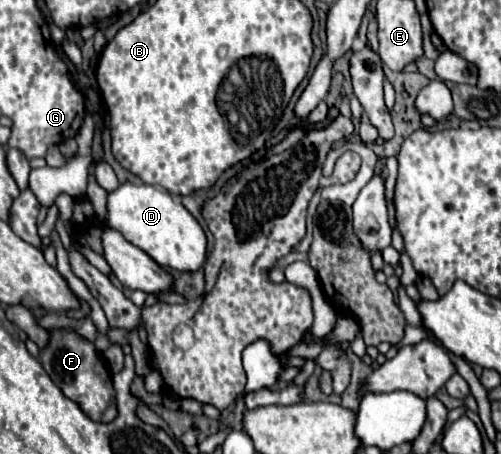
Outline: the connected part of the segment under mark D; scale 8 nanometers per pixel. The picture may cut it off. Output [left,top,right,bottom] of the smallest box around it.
[107,184,207,272]

